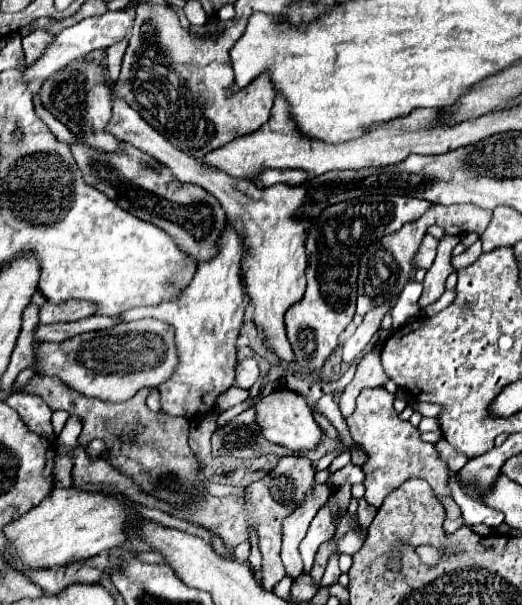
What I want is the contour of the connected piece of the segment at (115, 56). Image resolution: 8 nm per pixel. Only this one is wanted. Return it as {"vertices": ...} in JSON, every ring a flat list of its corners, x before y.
{"vertices":[[128,39,116,43,116,45,112,45,112,47,108,49,106,63,108,63,108,75,110,75,113,84,118,81,120,63,122,63,122,55,124,55,124,51,126,51,126,45,128,45]]}

